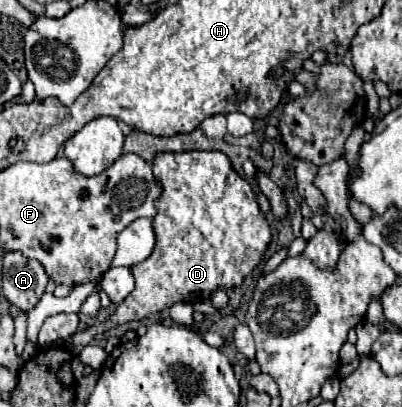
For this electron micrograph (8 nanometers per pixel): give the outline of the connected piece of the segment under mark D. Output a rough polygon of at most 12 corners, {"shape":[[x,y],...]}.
{"shape":[[223,152],[157,154],[155,250],[97,334],[241,286],[271,228]]}

